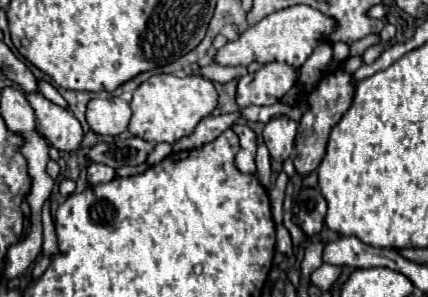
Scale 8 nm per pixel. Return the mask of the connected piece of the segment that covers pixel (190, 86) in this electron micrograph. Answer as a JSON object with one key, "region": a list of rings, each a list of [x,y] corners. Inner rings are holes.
{"region":[[[152,75],[144,81],[132,97],[132,119],[128,131],[150,143],[174,143],[194,133],[196,125],[208,117],[218,105],[218,93],[210,79],[200,75]]]}

